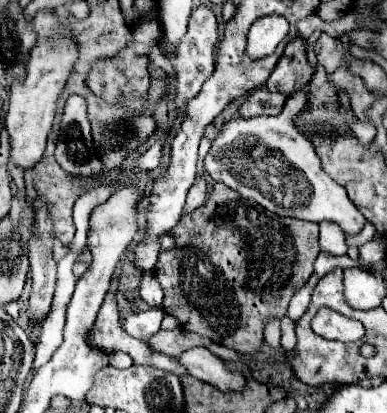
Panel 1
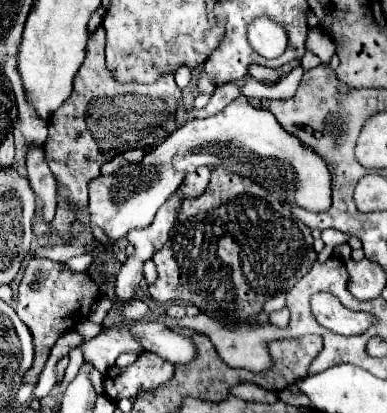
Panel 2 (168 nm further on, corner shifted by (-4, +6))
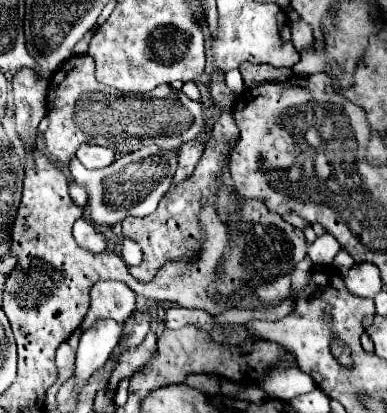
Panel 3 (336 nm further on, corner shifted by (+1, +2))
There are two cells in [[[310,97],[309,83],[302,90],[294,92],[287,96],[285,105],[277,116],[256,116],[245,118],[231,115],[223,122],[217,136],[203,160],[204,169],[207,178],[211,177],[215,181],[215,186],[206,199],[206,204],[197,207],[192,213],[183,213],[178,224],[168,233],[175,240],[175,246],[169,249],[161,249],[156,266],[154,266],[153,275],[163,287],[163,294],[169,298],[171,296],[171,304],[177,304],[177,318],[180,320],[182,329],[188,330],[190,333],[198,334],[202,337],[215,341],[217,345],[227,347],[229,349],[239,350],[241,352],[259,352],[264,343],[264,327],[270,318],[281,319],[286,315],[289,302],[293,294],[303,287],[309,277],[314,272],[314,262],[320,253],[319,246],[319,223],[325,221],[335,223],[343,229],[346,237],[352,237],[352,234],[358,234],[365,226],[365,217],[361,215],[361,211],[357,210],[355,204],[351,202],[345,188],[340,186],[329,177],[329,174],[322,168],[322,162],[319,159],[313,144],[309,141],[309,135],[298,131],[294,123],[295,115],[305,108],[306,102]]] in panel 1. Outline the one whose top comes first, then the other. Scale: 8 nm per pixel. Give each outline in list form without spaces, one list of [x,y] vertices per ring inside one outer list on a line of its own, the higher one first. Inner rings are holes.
[[[307,83],[302,90],[287,96],[277,116],[245,118],[234,115],[235,118],[231,118],[229,115],[203,160],[205,173],[207,178],[213,178],[215,183],[222,182],[269,213],[316,224],[335,223],[346,237],[352,237],[365,226],[365,217],[351,202],[345,188],[323,170],[309,135],[298,131],[294,123],[295,115],[305,108],[309,97]]]
[[[216,182],[206,199],[206,204],[197,207],[192,213],[183,213],[178,224],[168,233],[175,240],[175,246],[160,250],[158,261],[152,272],[154,277],[159,281],[160,286],[163,287],[163,294],[167,298],[171,296],[171,304],[177,304],[177,318],[181,321],[180,326],[182,329],[209,338],[210,341],[215,341],[217,345],[239,350],[239,353],[259,352],[264,343],[264,327],[267,321],[270,318],[281,319],[283,315],[286,315],[289,302],[292,299],[291,297],[304,286],[303,284],[308,281],[314,272],[314,262],[320,253],[319,232],[320,226],[316,222],[308,222],[306,220],[282,217],[269,213],[262,206],[258,206],[257,203],[242,198],[237,191],[232,190],[229,186],[222,182]]]

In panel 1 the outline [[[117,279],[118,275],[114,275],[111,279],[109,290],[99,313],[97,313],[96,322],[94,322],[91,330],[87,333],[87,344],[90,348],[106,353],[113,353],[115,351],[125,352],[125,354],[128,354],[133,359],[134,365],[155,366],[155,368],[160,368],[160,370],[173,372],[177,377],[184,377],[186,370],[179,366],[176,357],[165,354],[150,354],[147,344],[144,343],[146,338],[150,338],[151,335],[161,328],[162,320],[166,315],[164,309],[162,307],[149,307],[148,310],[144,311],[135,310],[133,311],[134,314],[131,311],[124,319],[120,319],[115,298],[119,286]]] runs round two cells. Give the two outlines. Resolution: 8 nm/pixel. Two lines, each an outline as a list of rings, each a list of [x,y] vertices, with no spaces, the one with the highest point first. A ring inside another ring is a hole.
[[[114,275],[111,279],[109,290],[99,313],[97,313],[96,322],[94,322],[91,330],[87,333],[87,344],[90,348],[106,353],[113,353],[115,351],[125,352],[125,354],[128,354],[129,357],[133,359],[134,365],[155,366],[155,368],[160,368],[160,370],[173,372],[177,377],[184,377],[184,375],[186,375],[186,370],[179,366],[176,357],[167,356],[165,354],[150,354],[149,348],[147,348],[147,344],[145,344],[144,341],[133,338],[133,336],[130,336],[123,330],[120,323],[117,300],[115,298],[119,286],[117,279],[118,275]]]
[[[149,307],[144,311],[129,312],[124,319],[120,319],[121,327],[133,338],[145,341],[161,328],[166,312],[162,307]]]

